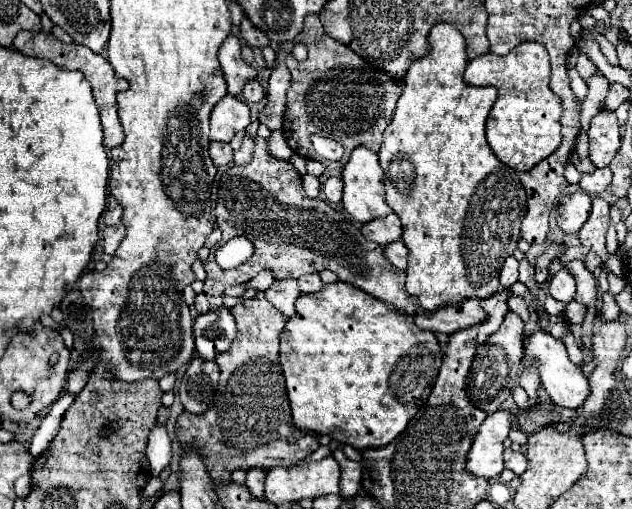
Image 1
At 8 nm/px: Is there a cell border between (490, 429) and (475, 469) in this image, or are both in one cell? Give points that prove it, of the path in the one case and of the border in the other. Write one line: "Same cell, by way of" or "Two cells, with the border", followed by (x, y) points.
Same cell, by way of (489, 451)

